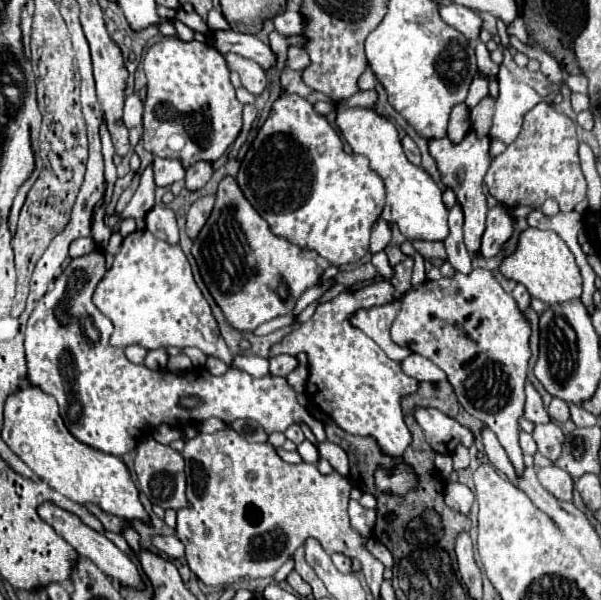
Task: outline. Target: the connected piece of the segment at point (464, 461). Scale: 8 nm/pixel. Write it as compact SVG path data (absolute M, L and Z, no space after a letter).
M464 446L456 448L456 452L452 454L452 460L454 460L454 470L468 468L468 464L470 464L470 458L468 458L468 448L464 448Z

